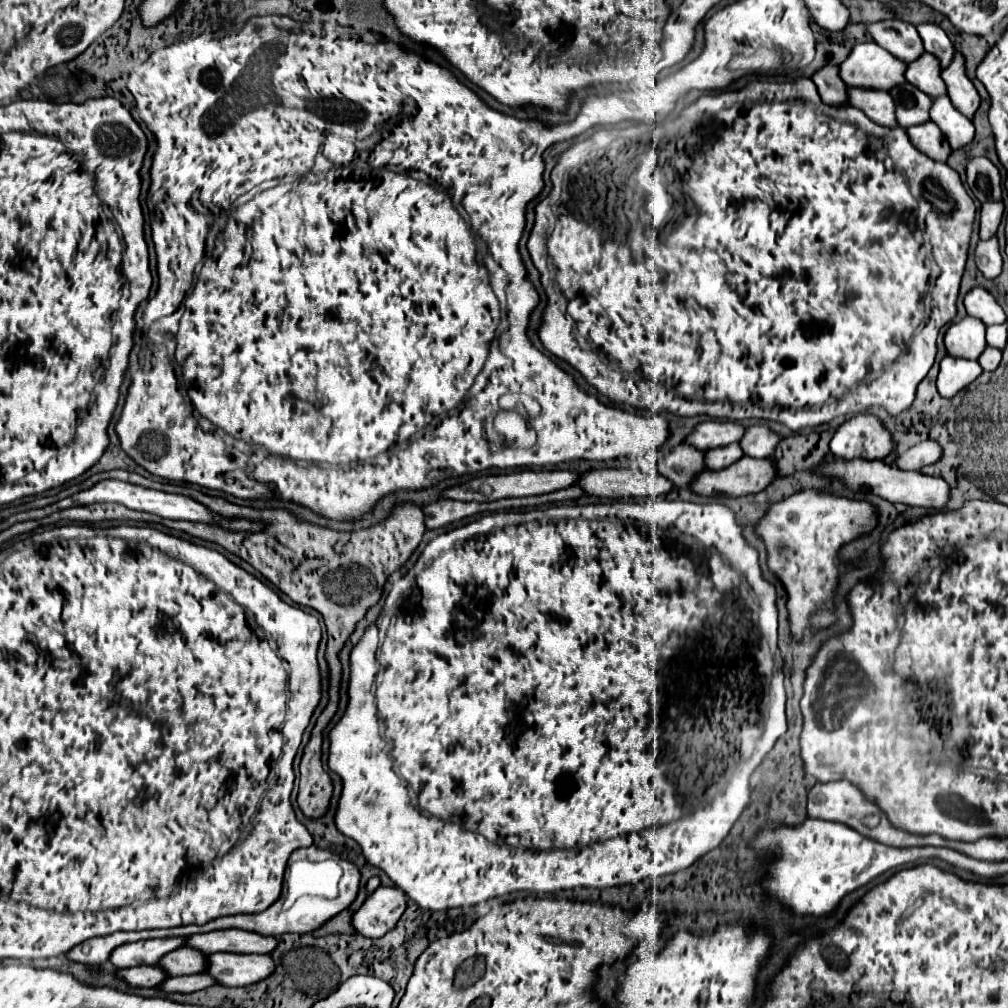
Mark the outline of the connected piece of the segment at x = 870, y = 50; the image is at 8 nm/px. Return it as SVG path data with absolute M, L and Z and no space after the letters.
M861 42L839 64L839 76L845 84L877 90L891 90L905 82L905 62L889 54L875 42Z

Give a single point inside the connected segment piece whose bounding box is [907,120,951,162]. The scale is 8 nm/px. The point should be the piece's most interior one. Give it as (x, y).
(928, 137)

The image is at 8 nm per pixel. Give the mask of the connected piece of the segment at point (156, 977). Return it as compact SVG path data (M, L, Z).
M159 966L125 968L125 970L117 970L115 974L117 974L117 978L125 980L129 986L135 986L135 988L153 988L167 978Z

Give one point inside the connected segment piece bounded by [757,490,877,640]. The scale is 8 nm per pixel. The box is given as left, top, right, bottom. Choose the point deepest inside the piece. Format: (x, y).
(802, 534)

